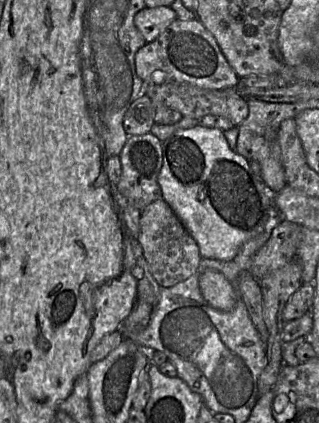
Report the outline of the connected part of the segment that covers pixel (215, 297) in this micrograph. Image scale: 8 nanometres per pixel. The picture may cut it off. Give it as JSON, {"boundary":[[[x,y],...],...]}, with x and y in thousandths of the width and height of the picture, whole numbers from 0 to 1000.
{"boundary":[[[674,638],[633,643],[624,655],[624,676],[636,704],[680,733],[724,735],[749,707],[734,676],[696,645]]]}

